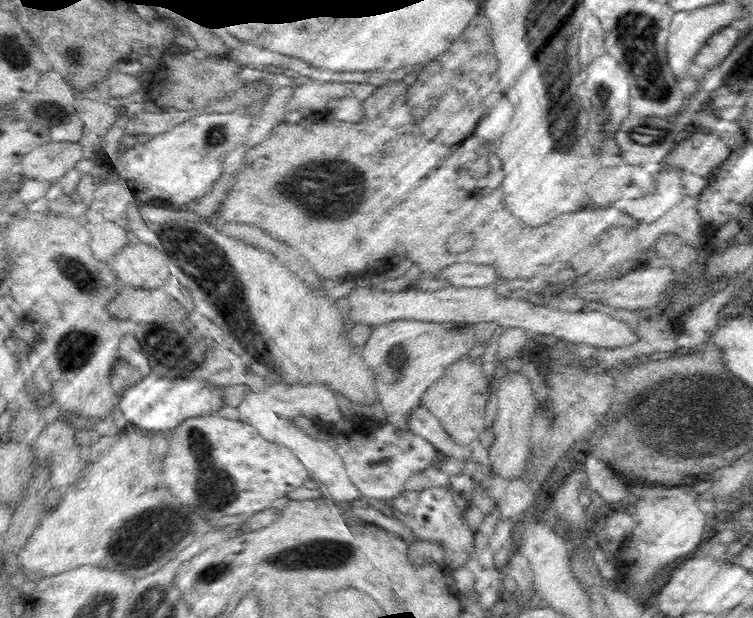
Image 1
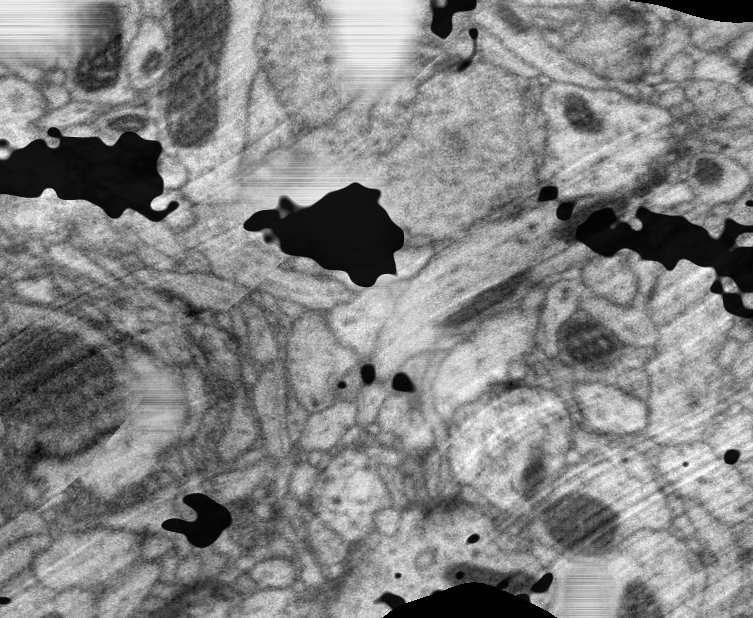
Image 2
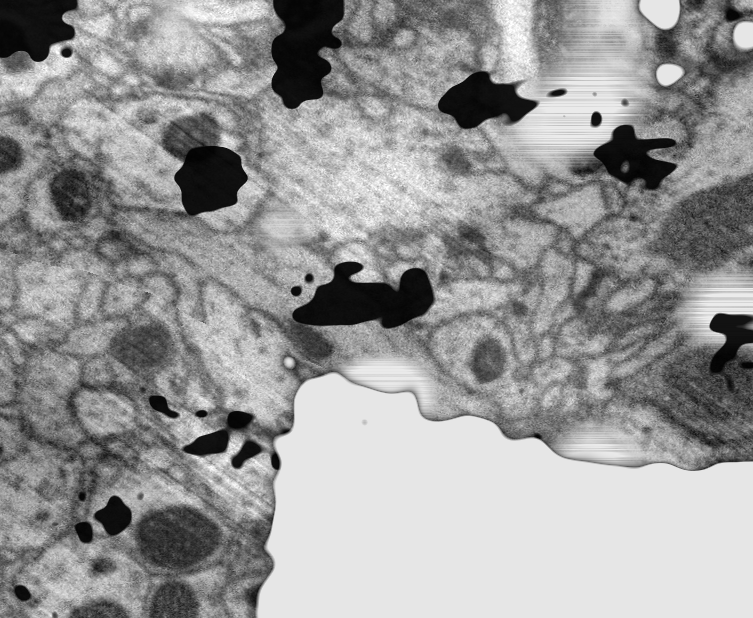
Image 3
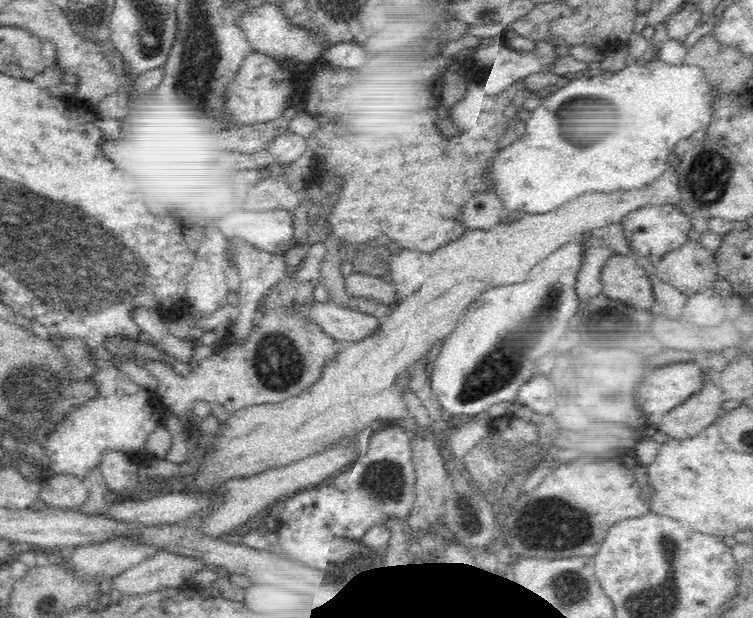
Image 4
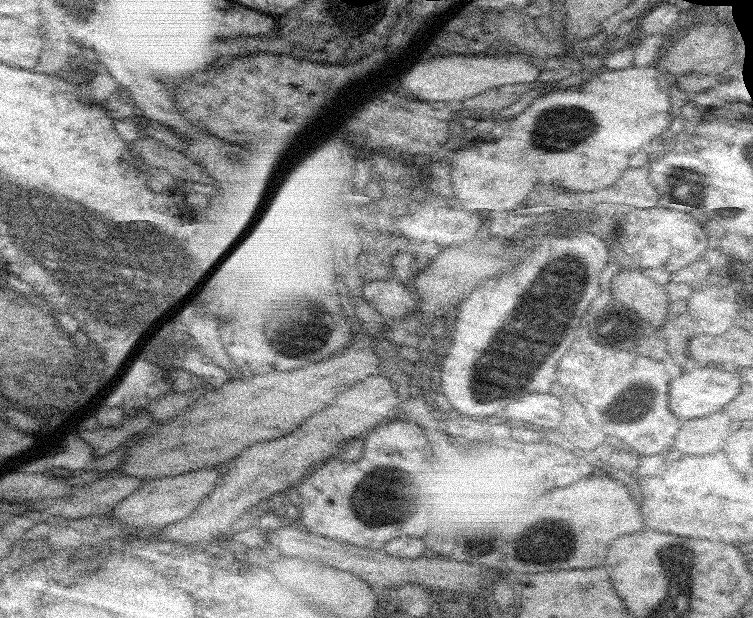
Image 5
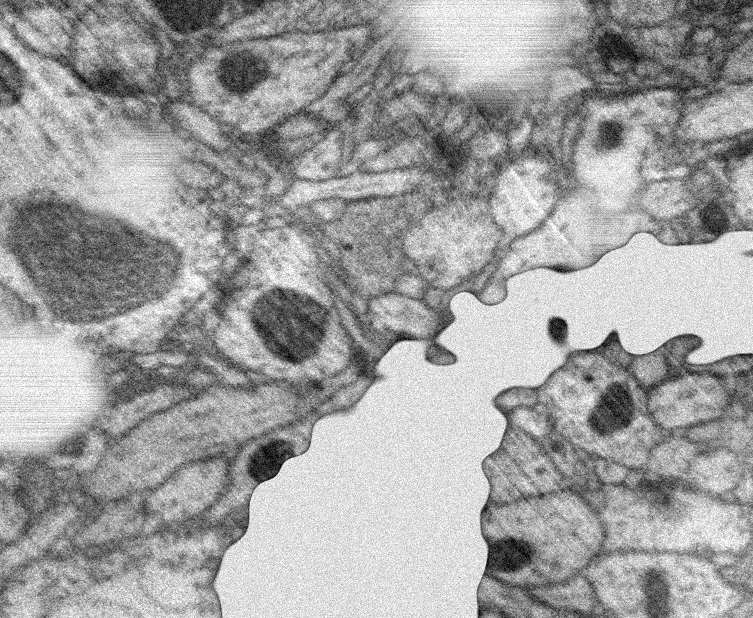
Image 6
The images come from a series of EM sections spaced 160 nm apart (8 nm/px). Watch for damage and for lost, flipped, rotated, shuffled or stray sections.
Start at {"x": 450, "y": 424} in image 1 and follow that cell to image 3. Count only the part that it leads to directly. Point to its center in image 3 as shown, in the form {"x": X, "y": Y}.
{"x": 475, "y": 350}

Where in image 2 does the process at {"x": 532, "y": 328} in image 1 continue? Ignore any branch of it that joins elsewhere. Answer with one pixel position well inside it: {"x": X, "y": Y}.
{"x": 408, "y": 263}

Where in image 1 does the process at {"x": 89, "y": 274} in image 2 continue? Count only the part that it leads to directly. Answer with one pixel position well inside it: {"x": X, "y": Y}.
{"x": 741, "y": 254}

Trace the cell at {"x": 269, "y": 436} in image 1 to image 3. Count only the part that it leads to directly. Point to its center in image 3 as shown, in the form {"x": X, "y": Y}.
{"x": 257, "y": 382}

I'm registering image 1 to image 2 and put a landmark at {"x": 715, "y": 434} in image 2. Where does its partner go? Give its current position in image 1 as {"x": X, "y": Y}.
{"x": 41, "y": 403}

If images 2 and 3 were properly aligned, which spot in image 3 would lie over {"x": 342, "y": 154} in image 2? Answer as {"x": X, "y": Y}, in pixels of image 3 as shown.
{"x": 410, "y": 141}

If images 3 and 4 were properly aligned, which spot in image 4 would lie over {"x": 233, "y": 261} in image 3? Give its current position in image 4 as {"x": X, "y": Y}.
{"x": 538, "y": 239}

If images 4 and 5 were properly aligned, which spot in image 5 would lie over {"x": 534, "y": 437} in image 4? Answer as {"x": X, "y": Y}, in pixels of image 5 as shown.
{"x": 541, "y": 449}

